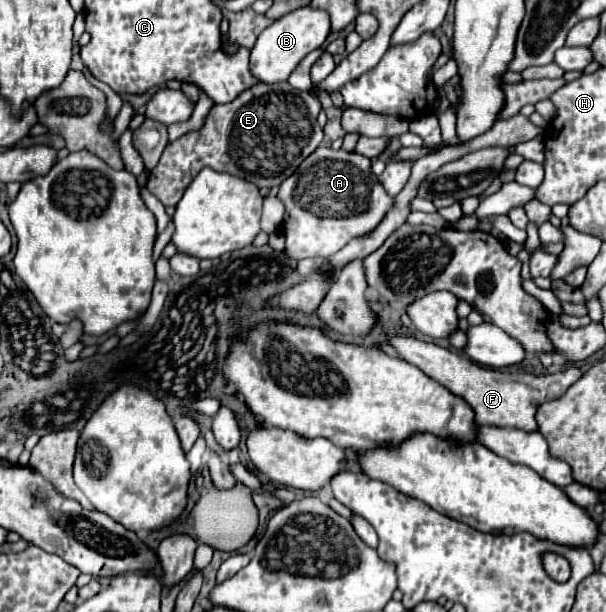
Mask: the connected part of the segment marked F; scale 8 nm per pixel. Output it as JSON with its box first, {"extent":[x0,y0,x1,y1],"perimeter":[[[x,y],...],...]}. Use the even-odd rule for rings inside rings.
{"extent":[388,337,582,431],"perimeter":[[[390,337],[388,343],[396,349],[396,353],[416,365],[430,379],[444,385],[452,395],[462,397],[474,411],[476,423],[496,423],[496,427],[520,427],[524,431],[536,431],[536,409],[560,395],[582,377],[578,367],[570,367],[556,375],[530,375],[530,373],[502,373],[488,367],[482,367],[468,359],[466,355],[452,353],[436,343],[426,343],[416,337]]]}

